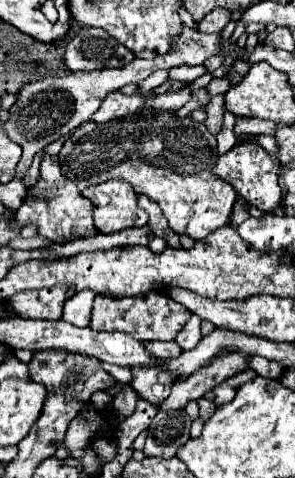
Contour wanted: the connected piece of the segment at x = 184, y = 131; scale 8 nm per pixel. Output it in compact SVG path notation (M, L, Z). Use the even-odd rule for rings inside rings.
M137 112L133 116L127 116L125 120L113 120L111 124L87 122L75 130L69 142L65 142L57 158L65 176L73 180L79 190L85 190L89 186L95 186L113 178L129 182L137 194L145 194L161 206L173 232L185 234L193 240L205 240L211 232L215 232L217 228L229 226L231 222L237 192L231 188L231 184L211 174L217 162L217 140L203 124L193 122L189 116L177 118L171 112L145 116Z

